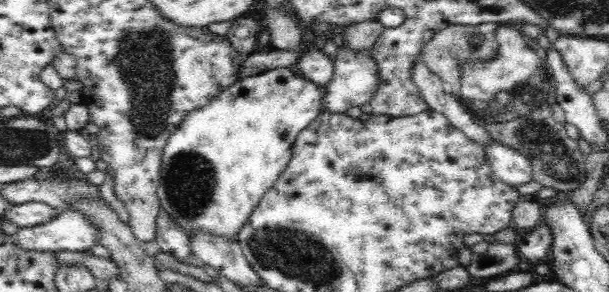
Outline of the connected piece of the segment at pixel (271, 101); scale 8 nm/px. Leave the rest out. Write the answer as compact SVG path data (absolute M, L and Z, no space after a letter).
M276 67L238 80L210 104L190 112L168 137L163 150L157 186L161 211L186 235L207 232L210 236L236 239L250 212L287 167L298 134L321 113L322 96L319 86L294 68Z

